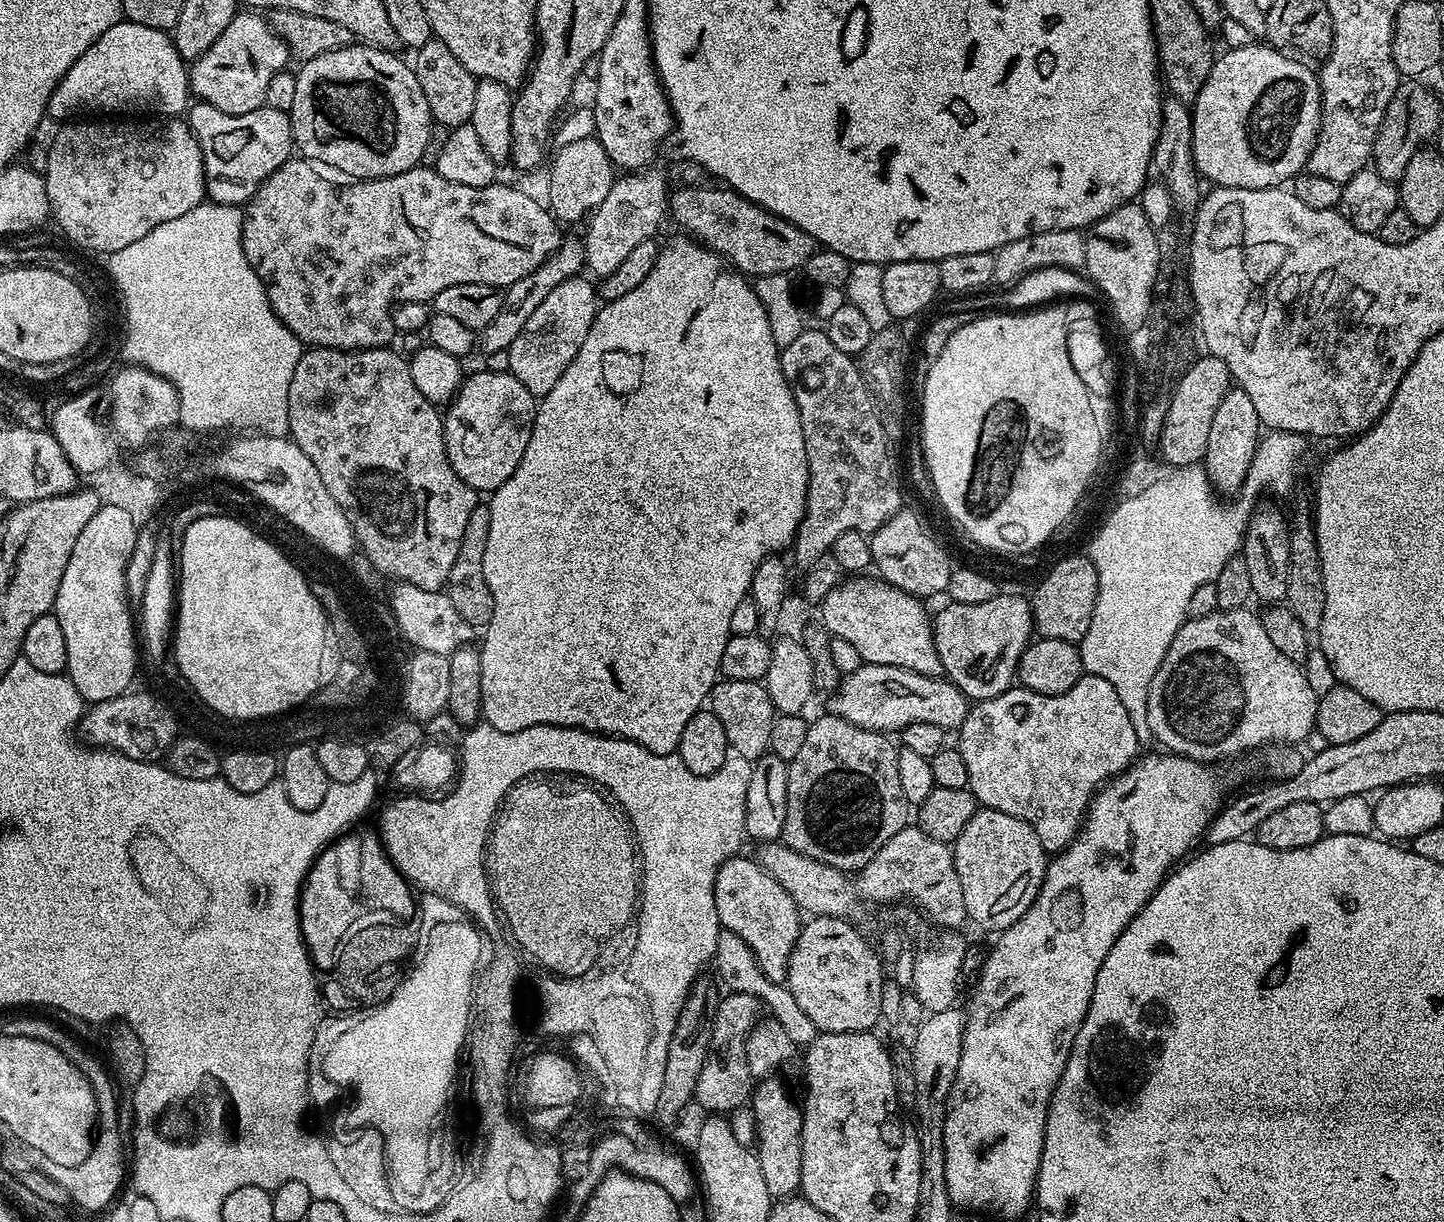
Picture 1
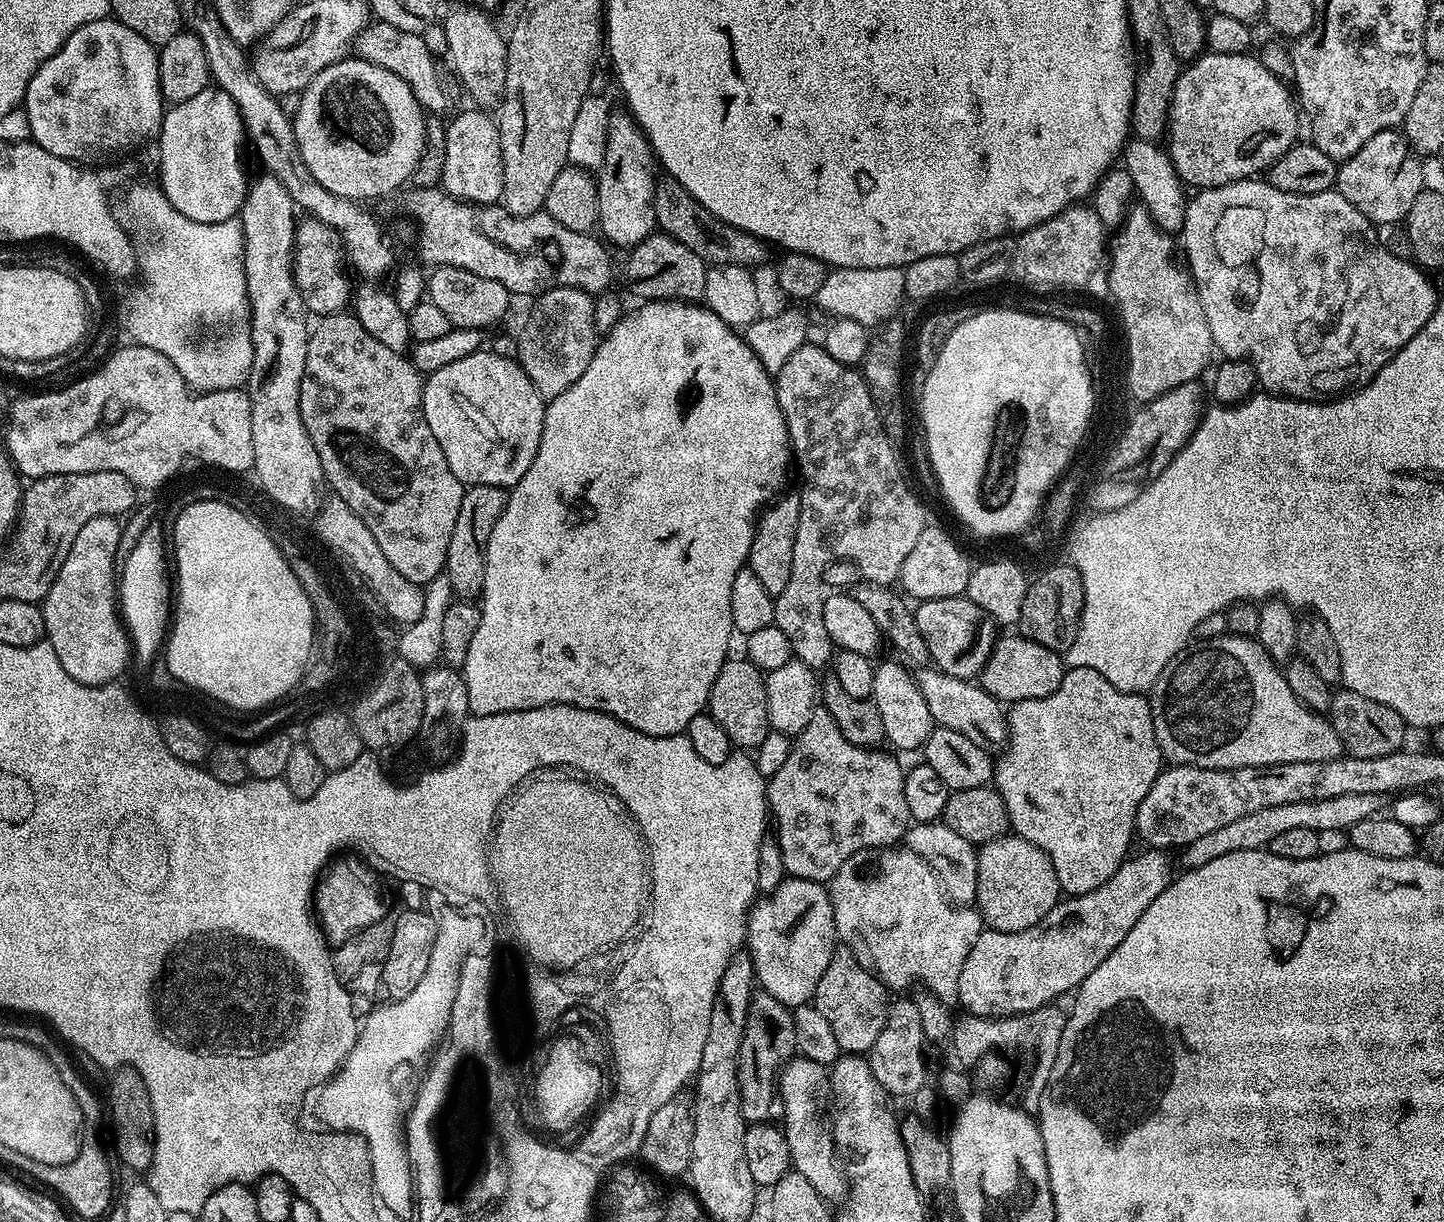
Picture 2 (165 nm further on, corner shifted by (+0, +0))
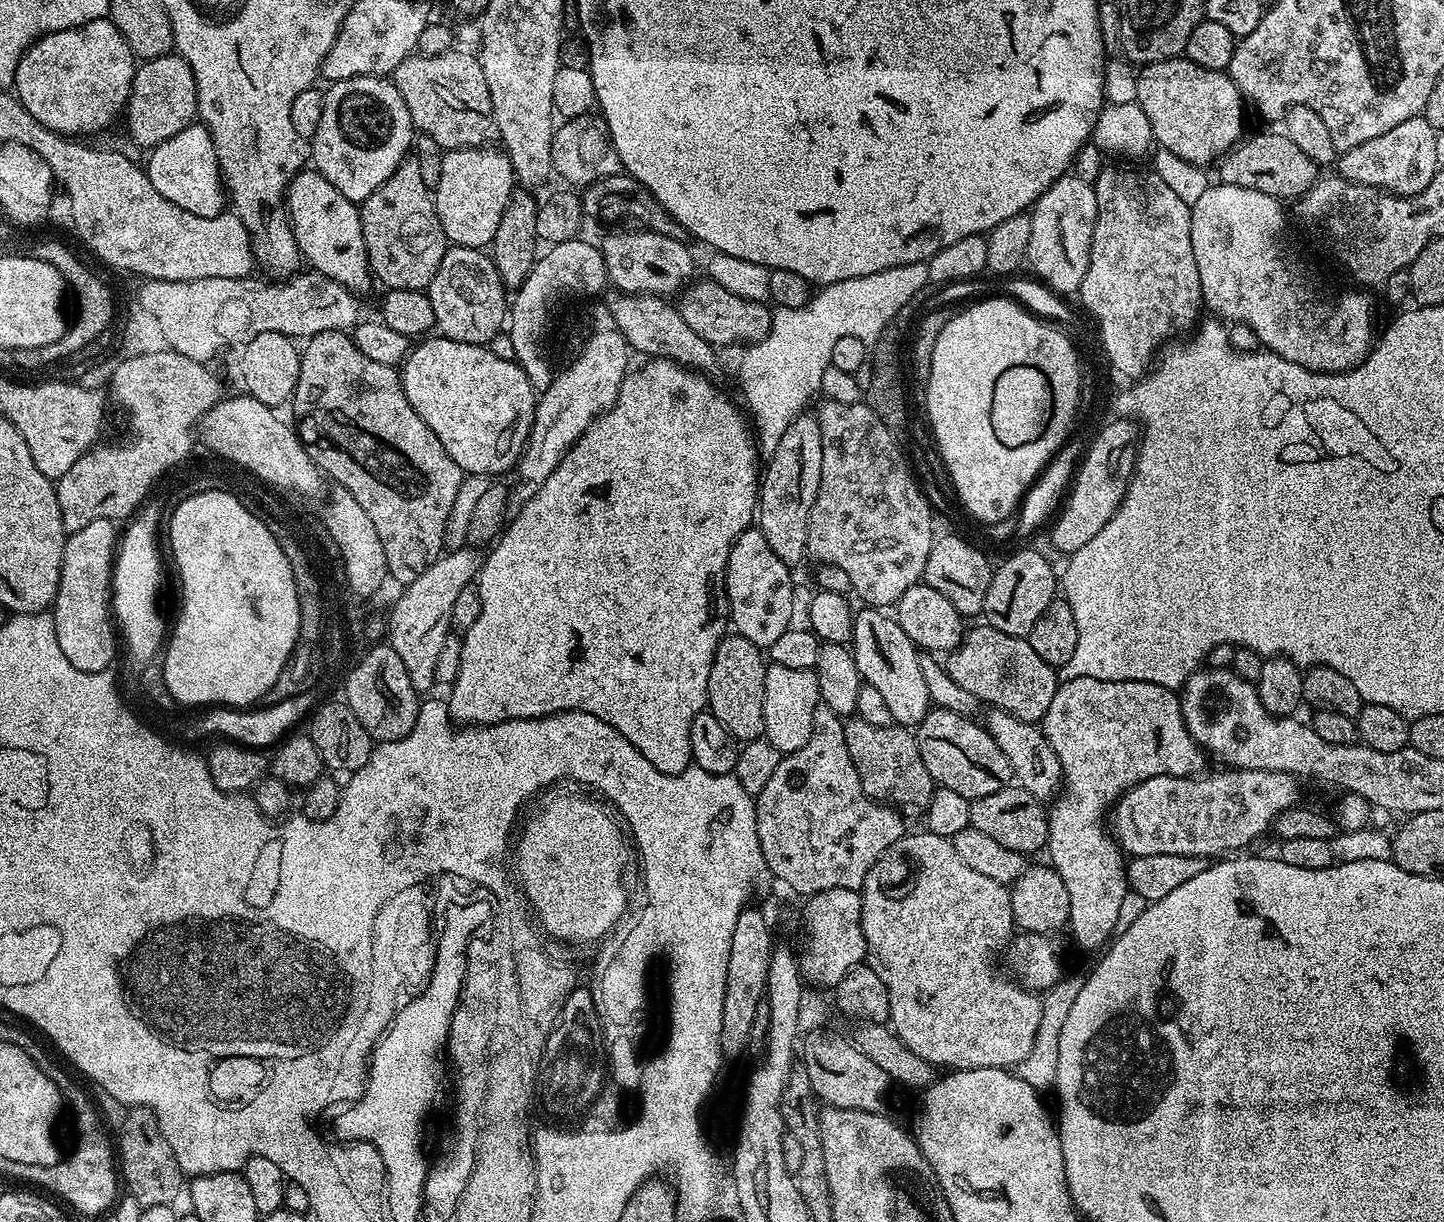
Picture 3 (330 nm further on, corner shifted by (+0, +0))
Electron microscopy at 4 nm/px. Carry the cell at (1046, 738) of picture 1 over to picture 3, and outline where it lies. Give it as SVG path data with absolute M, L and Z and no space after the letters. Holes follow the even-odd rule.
M1085 676L1065 680L1057 687L1050 710L1046 710L1042 731L1054 754L1058 754L1062 773L1062 791L1047 809L1047 859L1050 867L1062 878L1066 894L1070 894L1067 927L1072 928L1077 946L1092 952L1095 948L1103 949L1113 939L1117 931L1116 922L1124 908L1124 899L1130 896L1125 853L1106 827L1110 809L1125 792L1144 780L1155 776L1191 776L1199 773L1206 756L1186 730L1179 695L1173 689L1158 686L1154 682L1099 680Z

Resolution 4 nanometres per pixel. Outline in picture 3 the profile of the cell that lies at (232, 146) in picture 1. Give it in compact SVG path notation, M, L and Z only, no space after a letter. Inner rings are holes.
M193 122L178 130L174 138L166 138L166 142L151 149L149 156L152 157L146 163L146 171L154 190L158 190L162 198L202 218L219 216L225 211L226 188L220 175L220 160L216 157L212 133L203 123Z

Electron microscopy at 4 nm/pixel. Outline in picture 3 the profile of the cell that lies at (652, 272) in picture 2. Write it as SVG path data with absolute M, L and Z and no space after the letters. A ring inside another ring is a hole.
M696 278L679 293L678 307L686 326L690 326L690 330L694 330L694 334L698 334L698 338L702 338L707 344L743 345L745 342L755 342L766 336L770 330L773 313L767 303L759 304L758 301L747 298L747 295L723 289L718 282L709 278Z

